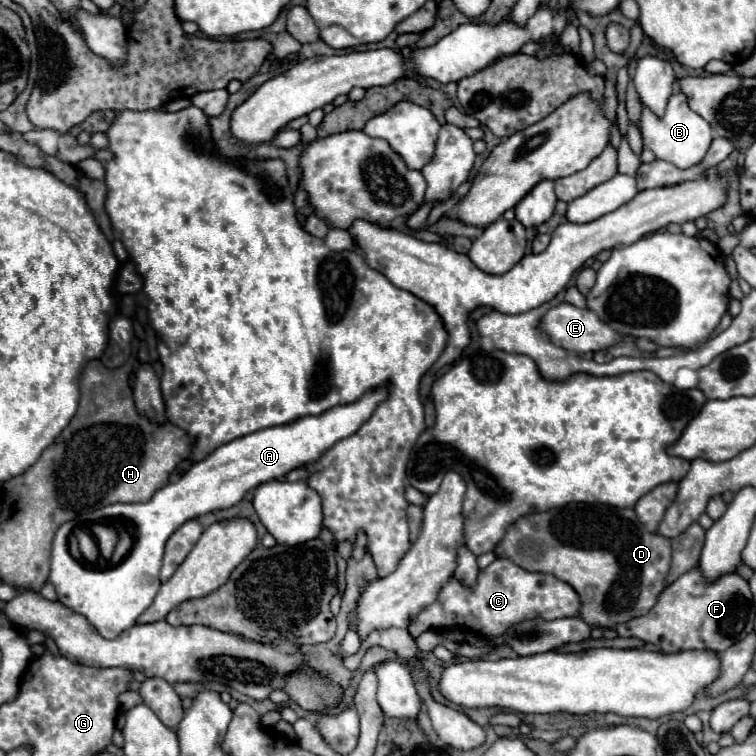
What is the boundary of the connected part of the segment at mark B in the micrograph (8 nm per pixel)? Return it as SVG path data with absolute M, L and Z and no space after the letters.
M674 92L670 96L664 116L656 116L652 110L642 108L640 132L642 132L644 148L650 148L658 160L672 162L678 168L690 168L698 164L706 156L706 150L710 148L712 142L710 124L688 108L688 98L684 96L684 92Z

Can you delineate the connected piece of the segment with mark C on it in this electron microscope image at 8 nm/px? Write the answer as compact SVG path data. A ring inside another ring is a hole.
M496 558L490 566L478 572L476 584L472 588L460 584L460 580L452 576L438 592L436 600L428 604L428 608L422 608L420 616L408 622L408 632L412 638L418 638L428 630L442 632L450 626L462 626L478 636L492 638L508 632L508 626L520 624L520 620L534 620L536 616L542 620L580 616L580 596L570 584L558 580L552 574L528 572L508 558Z

